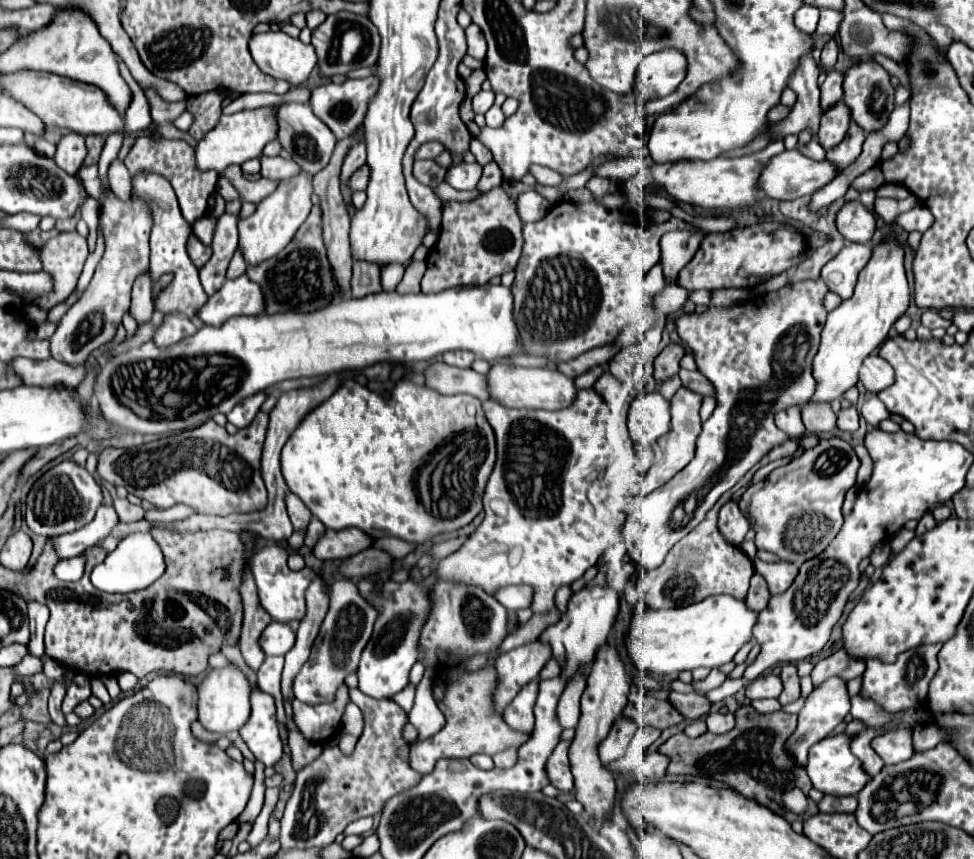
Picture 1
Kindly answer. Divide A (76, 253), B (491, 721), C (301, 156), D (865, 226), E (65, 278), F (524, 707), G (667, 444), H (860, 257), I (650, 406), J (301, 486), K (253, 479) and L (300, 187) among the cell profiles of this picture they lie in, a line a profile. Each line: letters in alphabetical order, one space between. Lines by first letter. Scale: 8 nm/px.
A E
B
C
D
F
G
H
I
J
K
L

